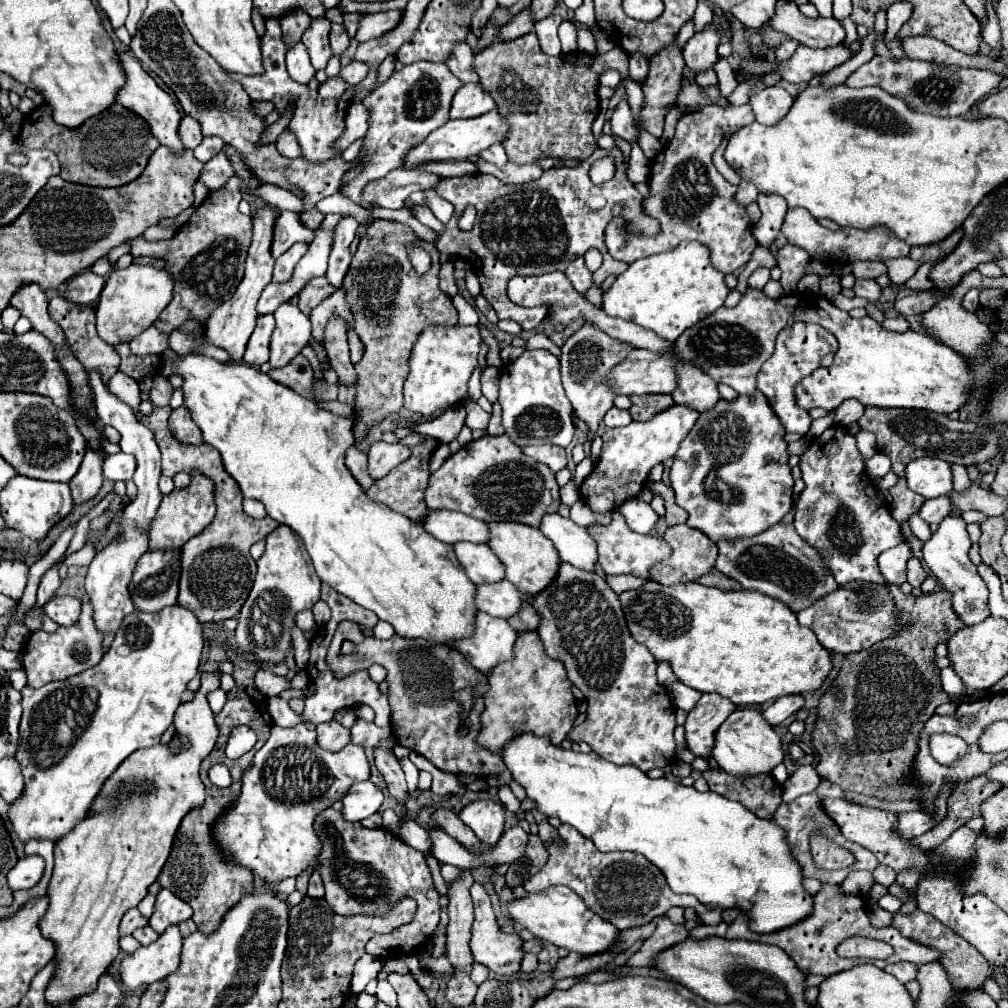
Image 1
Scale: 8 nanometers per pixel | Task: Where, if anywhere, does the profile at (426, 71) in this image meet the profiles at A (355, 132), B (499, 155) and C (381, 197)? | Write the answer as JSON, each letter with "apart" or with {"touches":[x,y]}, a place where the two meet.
{"A":{"touches":[367,118]},"B":"apart","C":{"touches":[376,179]}}

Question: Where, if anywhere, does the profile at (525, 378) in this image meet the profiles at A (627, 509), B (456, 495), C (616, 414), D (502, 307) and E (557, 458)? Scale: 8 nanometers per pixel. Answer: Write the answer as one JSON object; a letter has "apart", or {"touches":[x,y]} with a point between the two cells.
{"A":"apart","B":{"touches":[512,441]},"C":"apart","D":"apart","E":{"touches":[544,444]}}

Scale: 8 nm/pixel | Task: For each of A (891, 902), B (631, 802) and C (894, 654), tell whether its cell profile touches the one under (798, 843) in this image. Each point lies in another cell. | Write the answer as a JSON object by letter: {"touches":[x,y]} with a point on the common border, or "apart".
{"A":"apart","B":{"touches":[788,846]},"C":{"touches":[833,783]}}

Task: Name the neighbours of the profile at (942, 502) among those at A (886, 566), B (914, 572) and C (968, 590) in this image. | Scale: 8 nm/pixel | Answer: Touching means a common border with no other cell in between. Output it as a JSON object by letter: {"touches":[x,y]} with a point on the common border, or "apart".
{"A":"apart","B":"apart","C":{"touches":[941,521]}}

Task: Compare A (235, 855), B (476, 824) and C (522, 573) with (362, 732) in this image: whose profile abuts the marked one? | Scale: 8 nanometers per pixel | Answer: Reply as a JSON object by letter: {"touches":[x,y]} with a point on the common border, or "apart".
{"A":{"touches":[358,744]},"B":"apart","C":"apart"}

